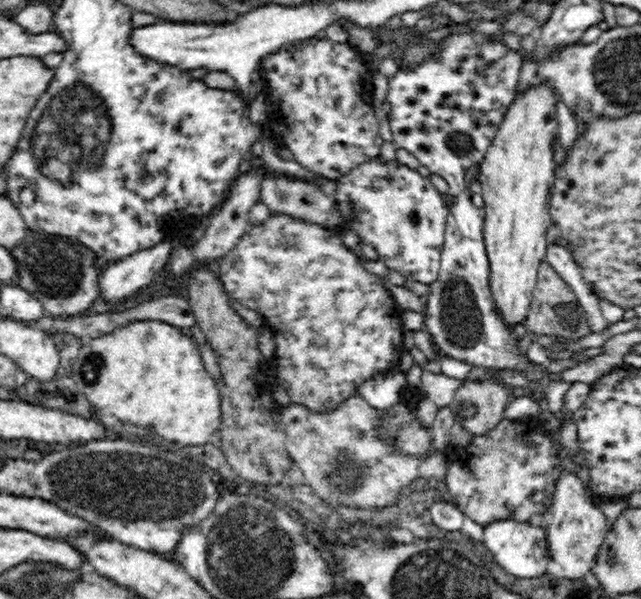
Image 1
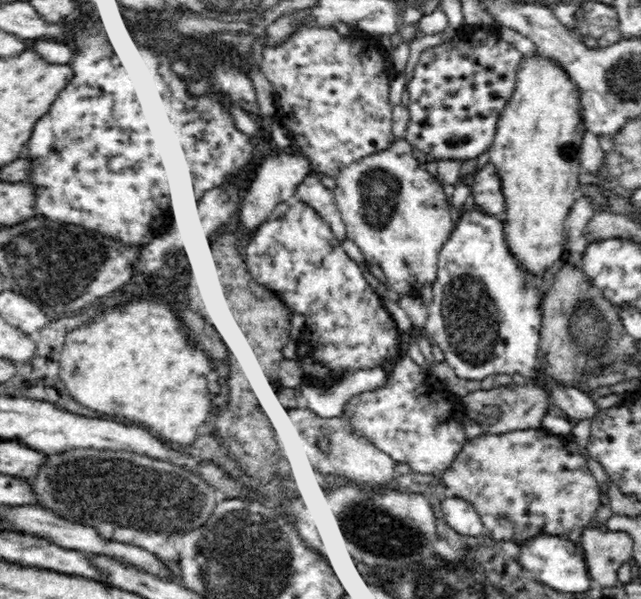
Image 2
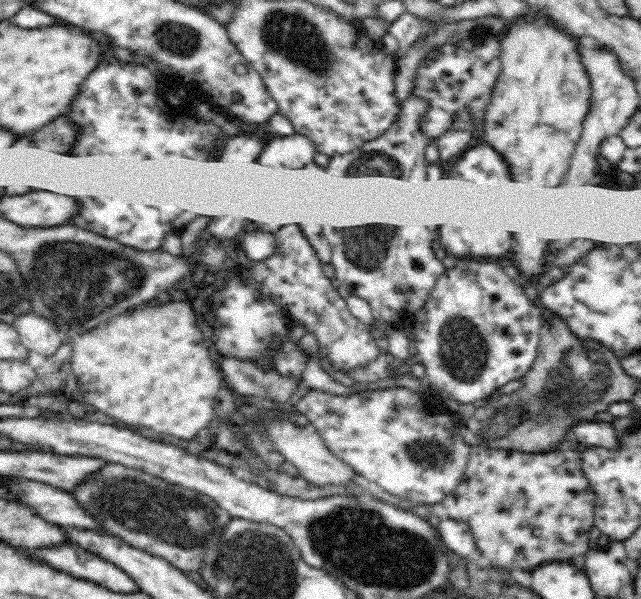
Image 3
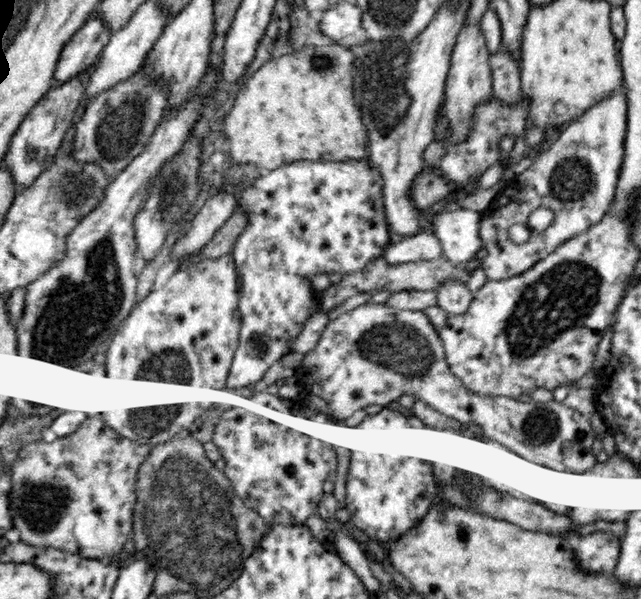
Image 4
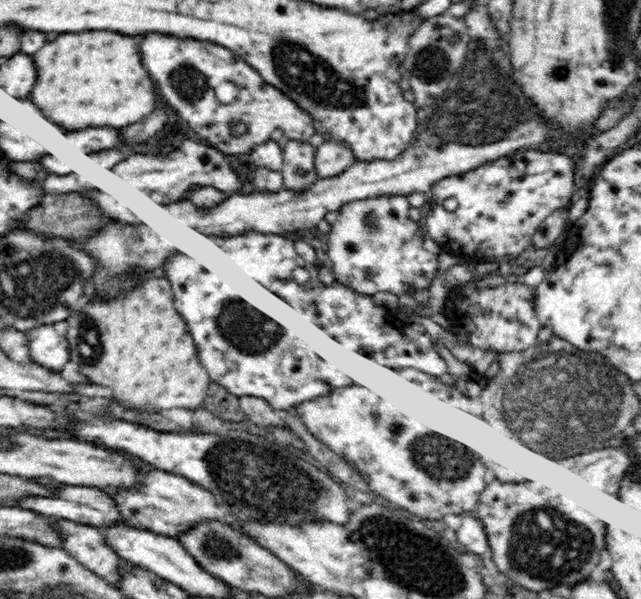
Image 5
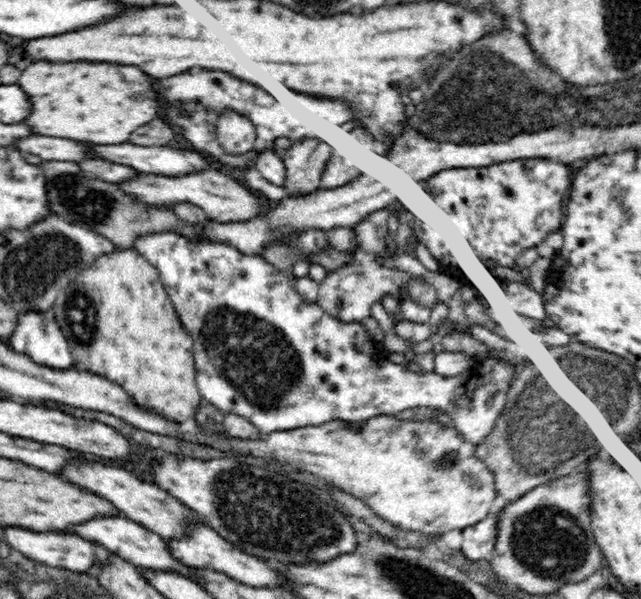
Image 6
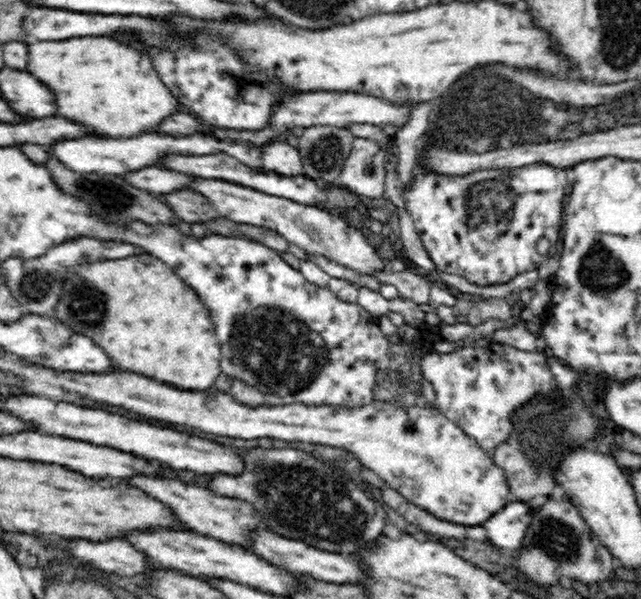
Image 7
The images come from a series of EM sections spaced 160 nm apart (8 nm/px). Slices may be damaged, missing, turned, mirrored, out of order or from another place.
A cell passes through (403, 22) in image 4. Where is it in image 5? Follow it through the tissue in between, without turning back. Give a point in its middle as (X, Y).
(32, 281)

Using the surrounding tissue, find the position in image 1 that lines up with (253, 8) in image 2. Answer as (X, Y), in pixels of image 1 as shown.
(246, 9)

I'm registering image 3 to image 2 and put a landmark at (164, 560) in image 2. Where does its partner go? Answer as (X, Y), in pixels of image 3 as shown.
(170, 564)

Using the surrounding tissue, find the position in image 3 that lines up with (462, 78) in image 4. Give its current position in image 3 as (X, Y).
(86, 212)

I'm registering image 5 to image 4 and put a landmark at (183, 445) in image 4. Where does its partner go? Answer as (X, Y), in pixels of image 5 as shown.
(487, 405)

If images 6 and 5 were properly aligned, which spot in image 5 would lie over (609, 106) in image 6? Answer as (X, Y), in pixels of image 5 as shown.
(610, 109)

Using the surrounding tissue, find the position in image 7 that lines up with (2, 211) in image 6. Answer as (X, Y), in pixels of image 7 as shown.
(4, 218)

